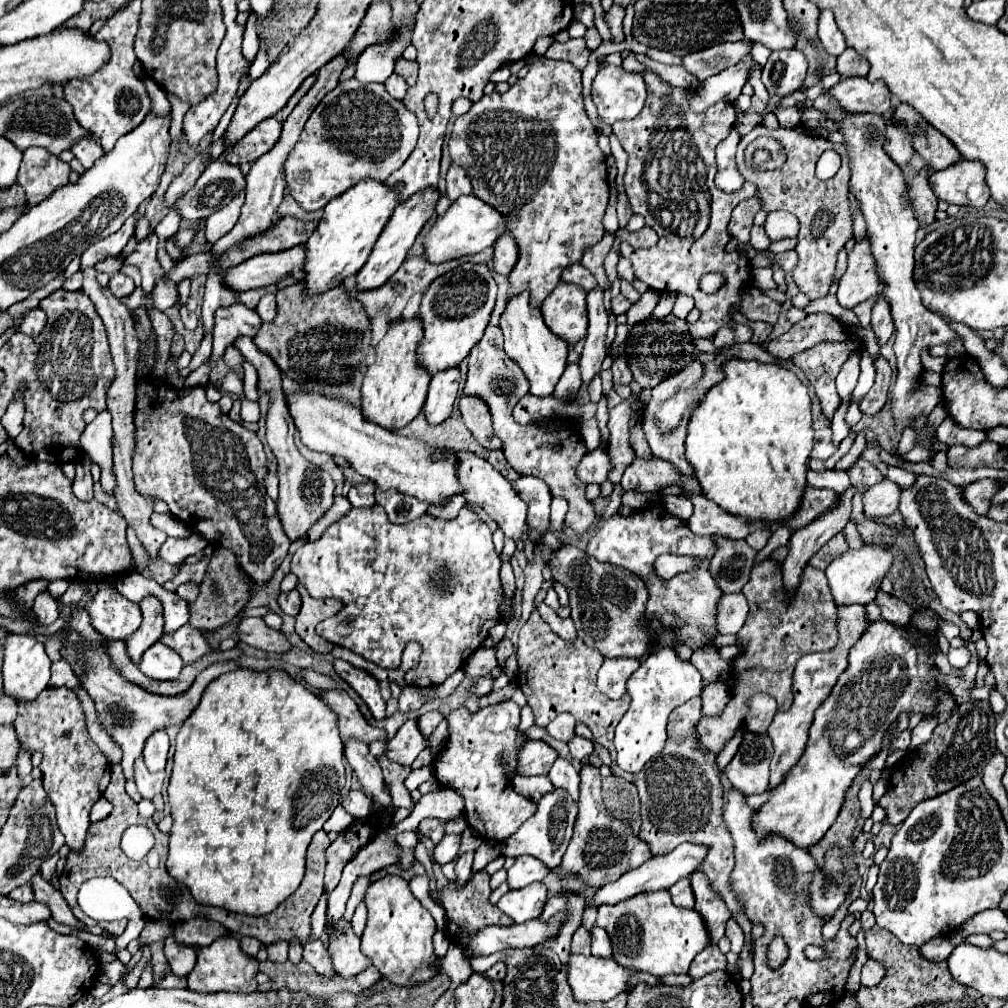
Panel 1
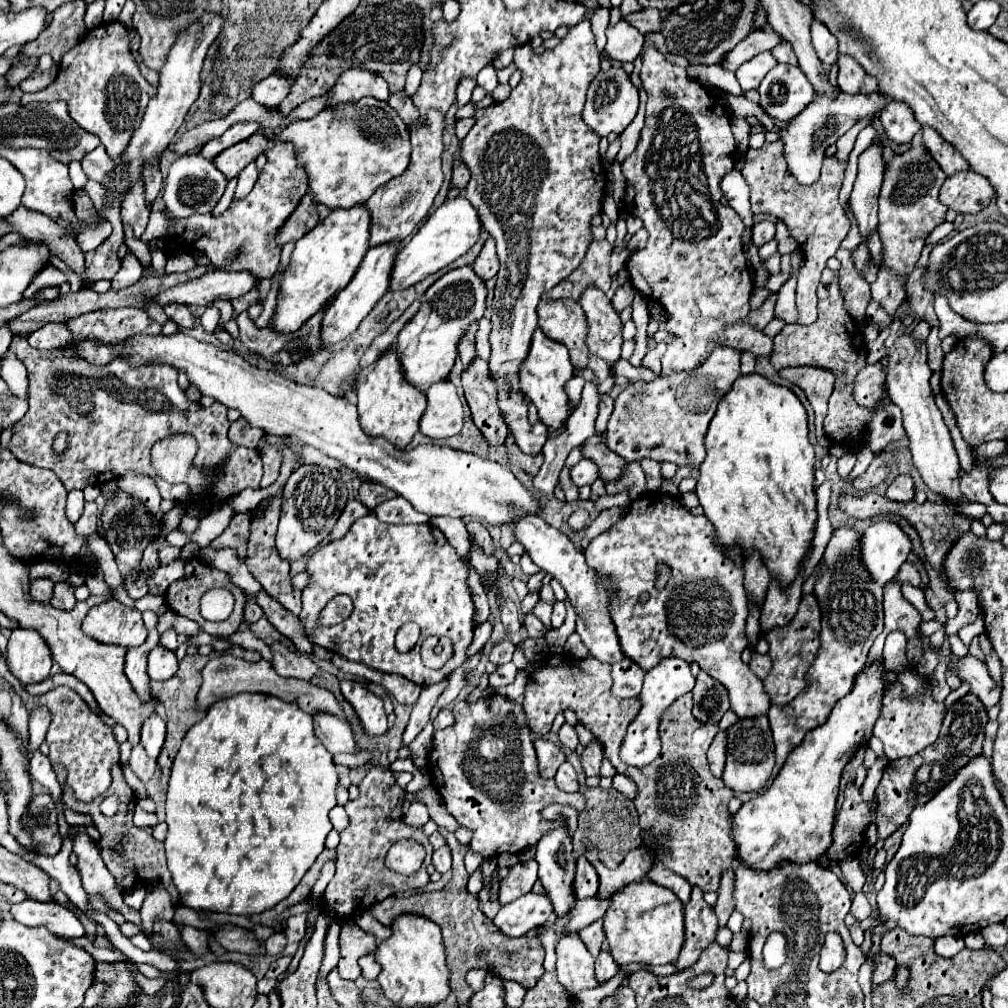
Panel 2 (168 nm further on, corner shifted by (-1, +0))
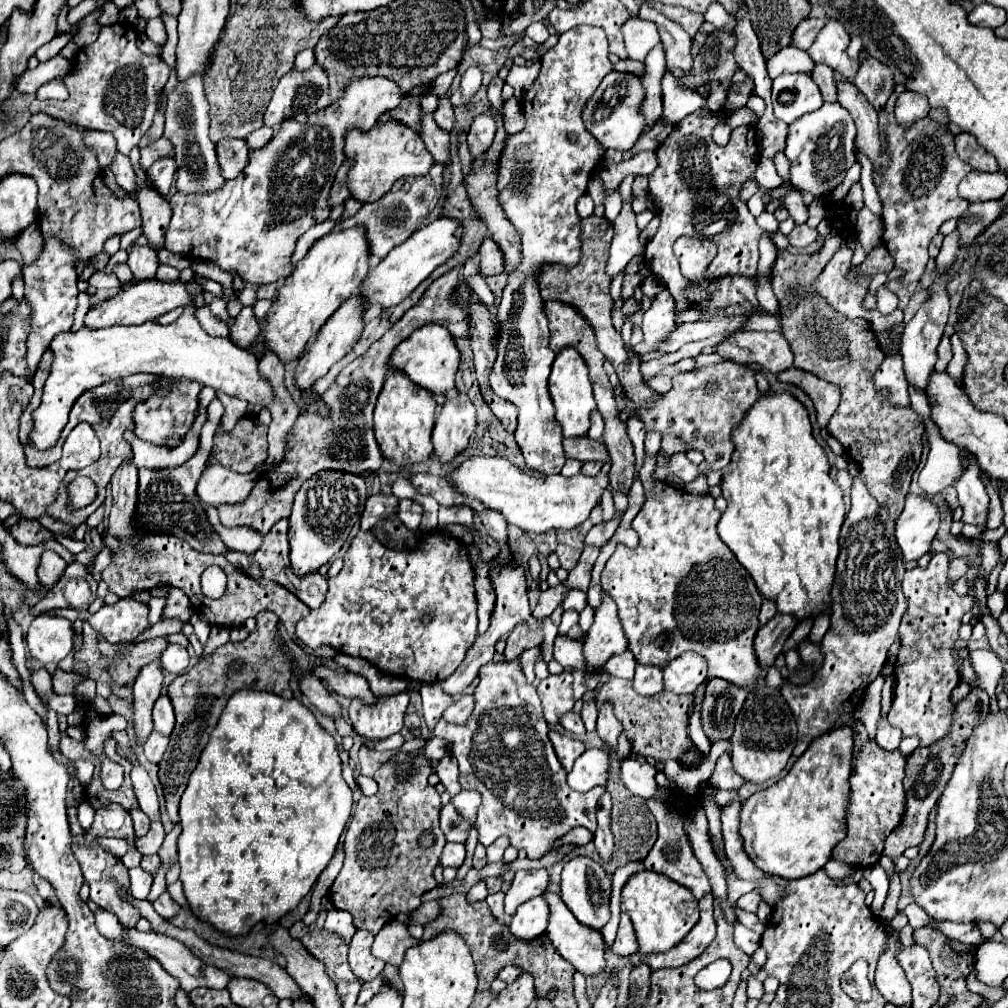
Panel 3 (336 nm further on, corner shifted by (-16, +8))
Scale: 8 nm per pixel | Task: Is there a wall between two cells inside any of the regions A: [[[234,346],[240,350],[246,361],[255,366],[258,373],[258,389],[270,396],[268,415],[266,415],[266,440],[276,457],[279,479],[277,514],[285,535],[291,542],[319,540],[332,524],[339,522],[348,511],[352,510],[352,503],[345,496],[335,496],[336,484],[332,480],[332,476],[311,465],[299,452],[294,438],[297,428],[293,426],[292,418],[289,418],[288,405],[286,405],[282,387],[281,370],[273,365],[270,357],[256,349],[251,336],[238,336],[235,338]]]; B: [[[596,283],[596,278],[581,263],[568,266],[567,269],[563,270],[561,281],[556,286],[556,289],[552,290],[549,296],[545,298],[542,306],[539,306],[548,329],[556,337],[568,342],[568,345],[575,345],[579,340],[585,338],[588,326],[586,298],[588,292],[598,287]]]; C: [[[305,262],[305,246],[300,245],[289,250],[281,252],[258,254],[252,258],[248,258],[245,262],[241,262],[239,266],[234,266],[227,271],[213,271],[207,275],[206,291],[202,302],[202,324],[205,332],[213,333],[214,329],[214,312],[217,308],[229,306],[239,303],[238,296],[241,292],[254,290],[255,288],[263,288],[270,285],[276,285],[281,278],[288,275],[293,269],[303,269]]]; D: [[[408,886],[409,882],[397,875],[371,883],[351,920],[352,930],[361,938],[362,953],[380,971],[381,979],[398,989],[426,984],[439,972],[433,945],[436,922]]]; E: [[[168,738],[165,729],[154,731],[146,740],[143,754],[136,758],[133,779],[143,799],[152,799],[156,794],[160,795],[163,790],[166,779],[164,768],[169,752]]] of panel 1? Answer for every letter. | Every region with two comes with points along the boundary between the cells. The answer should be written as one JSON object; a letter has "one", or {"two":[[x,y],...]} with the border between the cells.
{"A":{"two":[[335,496],[331,506],[307,531],[306,539]]},"B":{"two":[[561,281],[578,285],[587,292]]},"C":{"two":[[225,271],[220,280],[238,294]]},"D":{"two":[[363,901],[367,911],[367,918],[361,937]]},"E":{"two":[[141,754],[143,762],[150,770],[163,771]]}}

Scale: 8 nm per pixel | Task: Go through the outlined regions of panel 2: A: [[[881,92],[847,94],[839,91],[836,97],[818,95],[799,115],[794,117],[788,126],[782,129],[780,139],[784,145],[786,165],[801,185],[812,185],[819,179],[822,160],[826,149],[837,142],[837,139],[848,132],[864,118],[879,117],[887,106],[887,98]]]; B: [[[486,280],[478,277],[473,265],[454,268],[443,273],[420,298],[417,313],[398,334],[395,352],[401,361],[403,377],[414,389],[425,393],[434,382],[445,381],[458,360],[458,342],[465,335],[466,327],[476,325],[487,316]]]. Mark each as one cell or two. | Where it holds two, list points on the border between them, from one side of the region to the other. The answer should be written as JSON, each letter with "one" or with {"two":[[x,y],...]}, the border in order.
{"A":"one","B":"one"}

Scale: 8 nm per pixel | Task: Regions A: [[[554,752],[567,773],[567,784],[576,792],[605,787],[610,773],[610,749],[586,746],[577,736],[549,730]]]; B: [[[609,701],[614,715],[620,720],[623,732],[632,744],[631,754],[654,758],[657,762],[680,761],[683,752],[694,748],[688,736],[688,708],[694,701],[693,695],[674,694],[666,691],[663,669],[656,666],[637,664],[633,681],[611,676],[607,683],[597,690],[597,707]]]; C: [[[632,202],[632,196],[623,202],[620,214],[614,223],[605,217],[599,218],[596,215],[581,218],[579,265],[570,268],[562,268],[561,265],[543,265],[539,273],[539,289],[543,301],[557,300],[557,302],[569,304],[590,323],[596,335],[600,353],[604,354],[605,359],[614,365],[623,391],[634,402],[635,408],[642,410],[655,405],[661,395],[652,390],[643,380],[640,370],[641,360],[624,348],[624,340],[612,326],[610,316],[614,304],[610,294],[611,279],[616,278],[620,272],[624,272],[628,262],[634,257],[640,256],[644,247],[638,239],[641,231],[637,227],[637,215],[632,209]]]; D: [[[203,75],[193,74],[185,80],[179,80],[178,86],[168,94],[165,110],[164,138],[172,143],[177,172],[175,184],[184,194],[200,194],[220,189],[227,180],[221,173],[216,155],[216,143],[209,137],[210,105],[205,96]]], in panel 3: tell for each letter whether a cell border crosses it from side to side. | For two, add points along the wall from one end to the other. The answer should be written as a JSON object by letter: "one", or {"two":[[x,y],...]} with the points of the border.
{"A":{"two":[[587,746],[573,762],[568,773]]},"B":{"two":[[633,681],[632,687],[642,695],[664,690]]},"C":{"two":[[612,223],[613,235],[604,267],[606,274],[611,278]]},"D":"one"}

